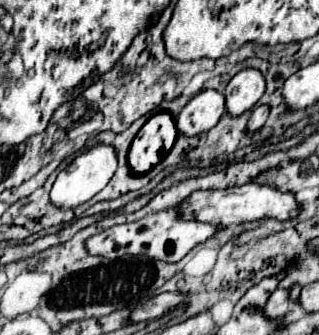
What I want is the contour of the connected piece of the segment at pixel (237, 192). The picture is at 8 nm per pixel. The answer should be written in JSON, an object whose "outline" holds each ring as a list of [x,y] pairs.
{"outline":[[[245,184],[245,186],[231,186],[223,190],[197,190],[189,194],[179,206],[177,214],[179,218],[195,218],[199,222],[207,222],[215,228],[225,228],[231,224],[241,224],[241,222],[253,222],[253,220],[263,220],[263,218],[277,218],[277,220],[287,220],[295,216],[299,210],[299,202],[295,200],[293,194],[289,192],[279,192],[269,186],[259,186],[259,184]]]}

